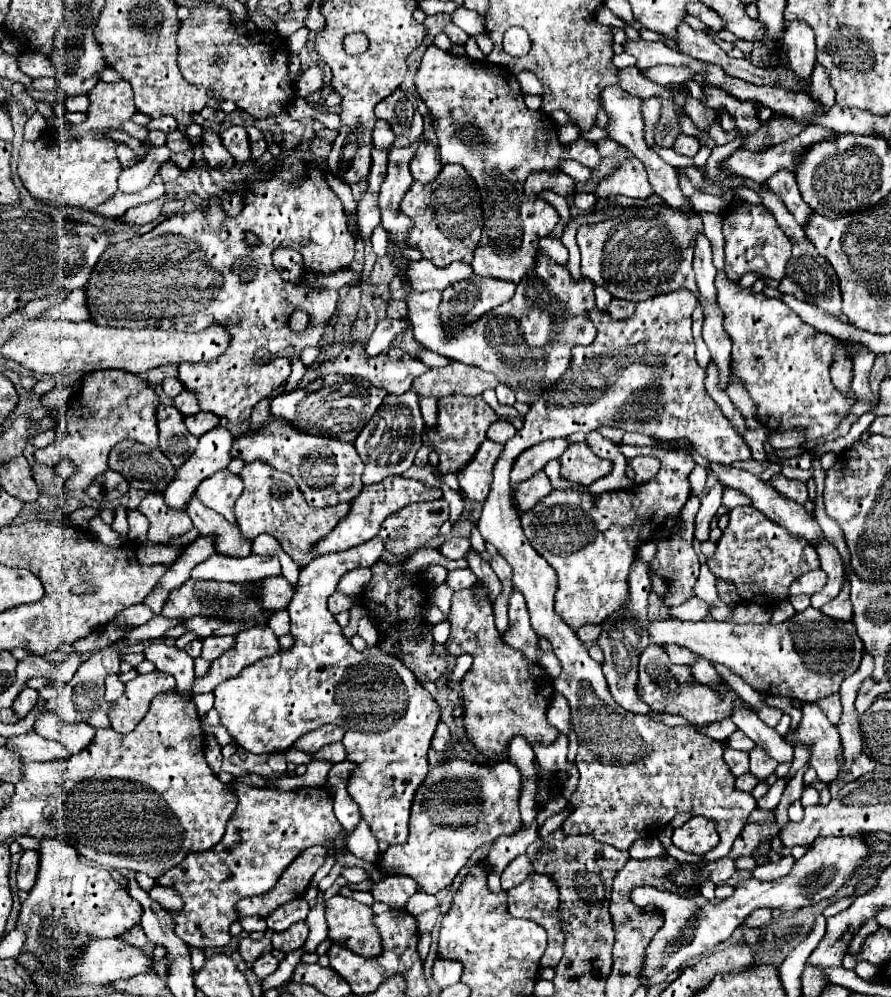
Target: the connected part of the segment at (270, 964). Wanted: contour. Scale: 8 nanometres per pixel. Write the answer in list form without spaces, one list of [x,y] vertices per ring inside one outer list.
[[[262,953],[256,961],[254,961],[254,973],[258,975],[258,977],[266,977],[266,975],[270,975],[270,973],[274,973],[276,971],[276,957],[272,955],[272,953]]]

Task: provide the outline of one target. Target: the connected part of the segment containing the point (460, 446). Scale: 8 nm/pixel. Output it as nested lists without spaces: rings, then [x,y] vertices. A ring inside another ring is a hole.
[[[452,395],[442,397],[438,401],[438,425],[434,429],[426,429],[426,445],[430,445],[440,457],[440,471],[456,473],[468,461],[470,455],[480,447],[486,439],[486,429],[498,419],[494,409],[482,397],[466,397],[466,395]]]

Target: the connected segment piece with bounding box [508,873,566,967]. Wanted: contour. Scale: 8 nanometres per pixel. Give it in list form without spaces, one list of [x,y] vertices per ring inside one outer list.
[[[532,873],[524,883],[520,883],[518,887],[508,891],[508,913],[512,917],[524,917],[530,921],[536,921],[538,925],[542,925],[548,931],[548,949],[540,959],[542,967],[556,967],[564,955],[564,931],[562,931],[562,919],[558,913],[558,903],[560,903],[560,893],[558,893],[558,885],[550,875],[540,875],[540,873]]]

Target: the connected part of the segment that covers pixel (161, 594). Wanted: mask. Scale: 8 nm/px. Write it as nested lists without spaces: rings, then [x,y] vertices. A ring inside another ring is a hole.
[[[156,589],[152,591],[152,595],[146,597],[146,605],[154,611],[154,615],[162,615],[162,607],[164,607],[164,601],[168,599],[168,591],[162,591],[162,589]]]

